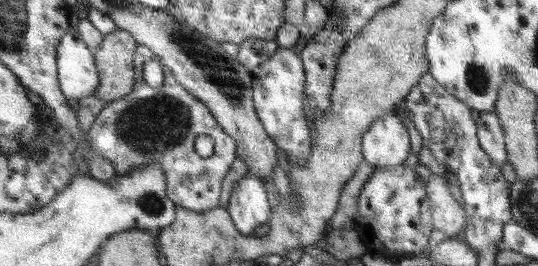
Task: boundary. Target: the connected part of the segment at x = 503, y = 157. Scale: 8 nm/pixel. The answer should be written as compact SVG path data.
M495 111L475 114L476 134L479 138L482 150L490 157L490 160L502 168L507 160L507 148L503 131Z

